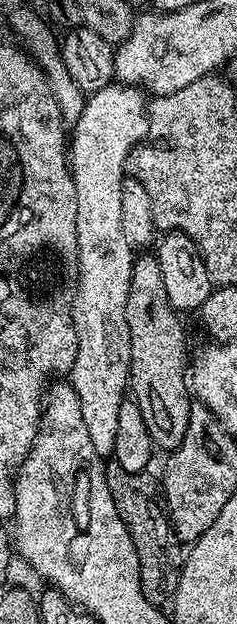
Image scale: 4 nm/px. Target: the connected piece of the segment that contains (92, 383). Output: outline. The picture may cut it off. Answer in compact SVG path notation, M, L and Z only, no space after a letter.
M121 83L105 85L91 94L85 103L80 119L73 122L68 147L68 160L76 187L76 235L78 281L73 297L73 325L76 327L76 361L68 374L69 384L80 399L80 411L87 424L93 450L100 459L109 458L114 451L117 416L126 400L131 365L131 335L127 321L127 295L131 286L134 266L134 247L124 238L121 230L121 192L126 176L125 165L130 151L147 133L148 101L141 88Z

